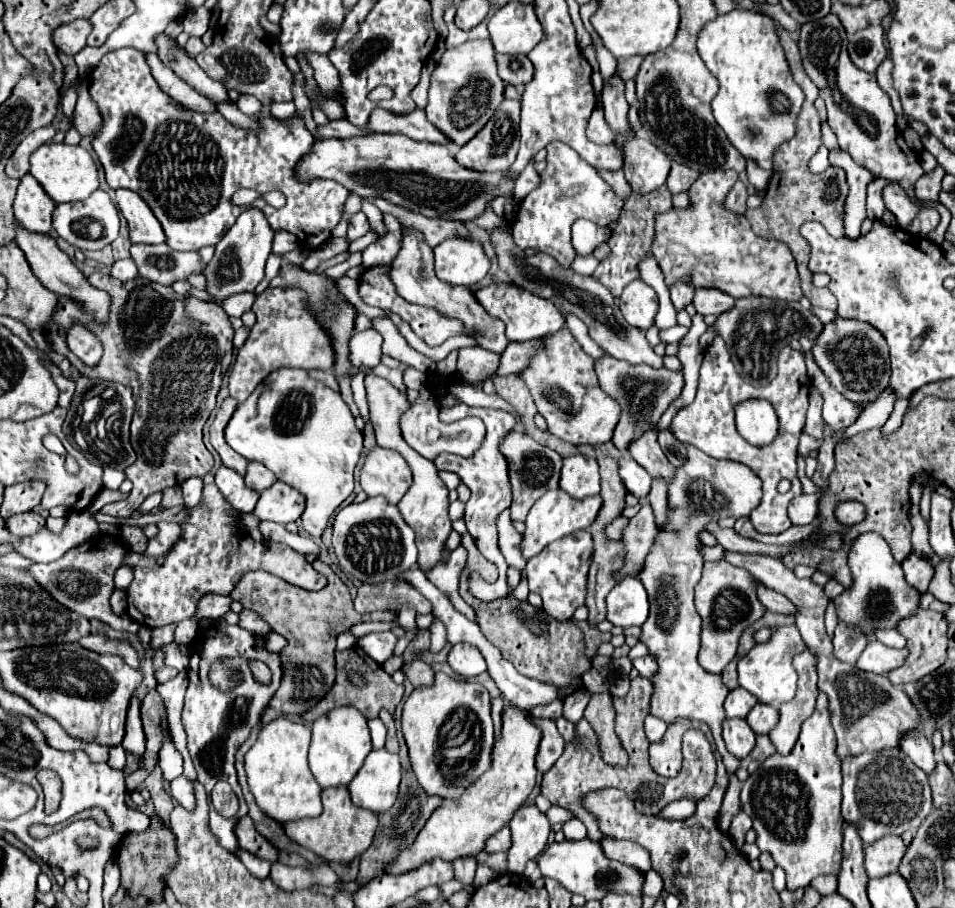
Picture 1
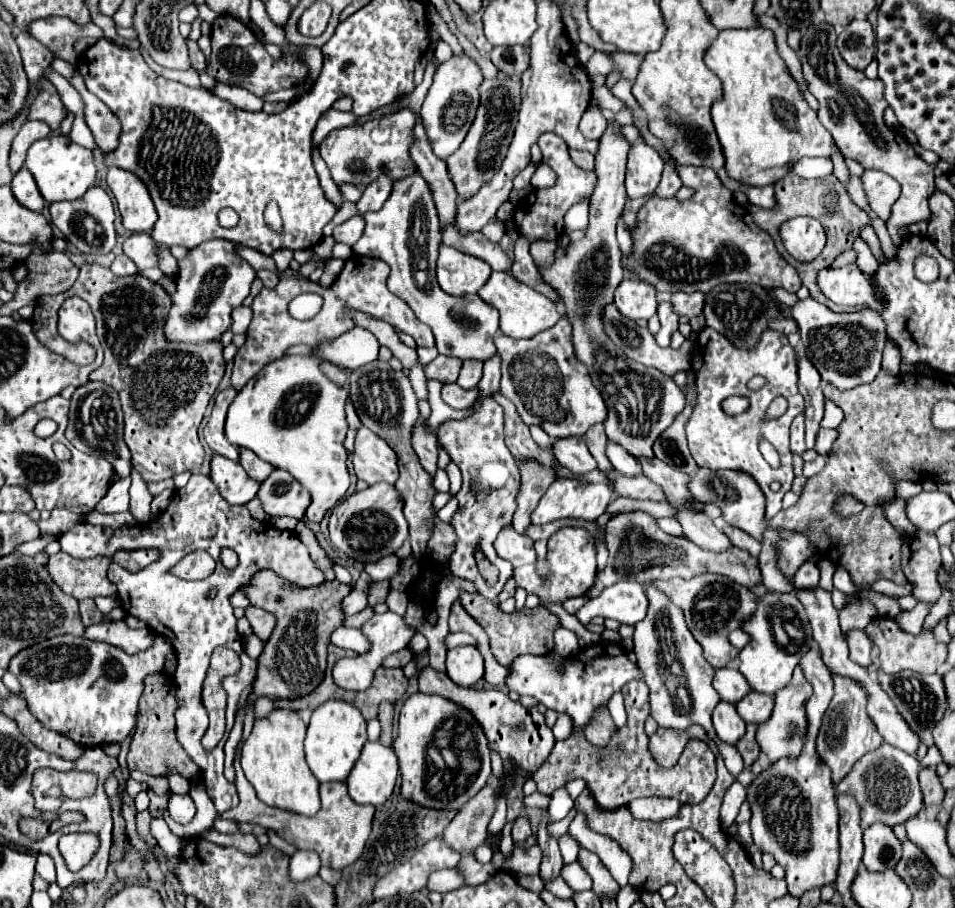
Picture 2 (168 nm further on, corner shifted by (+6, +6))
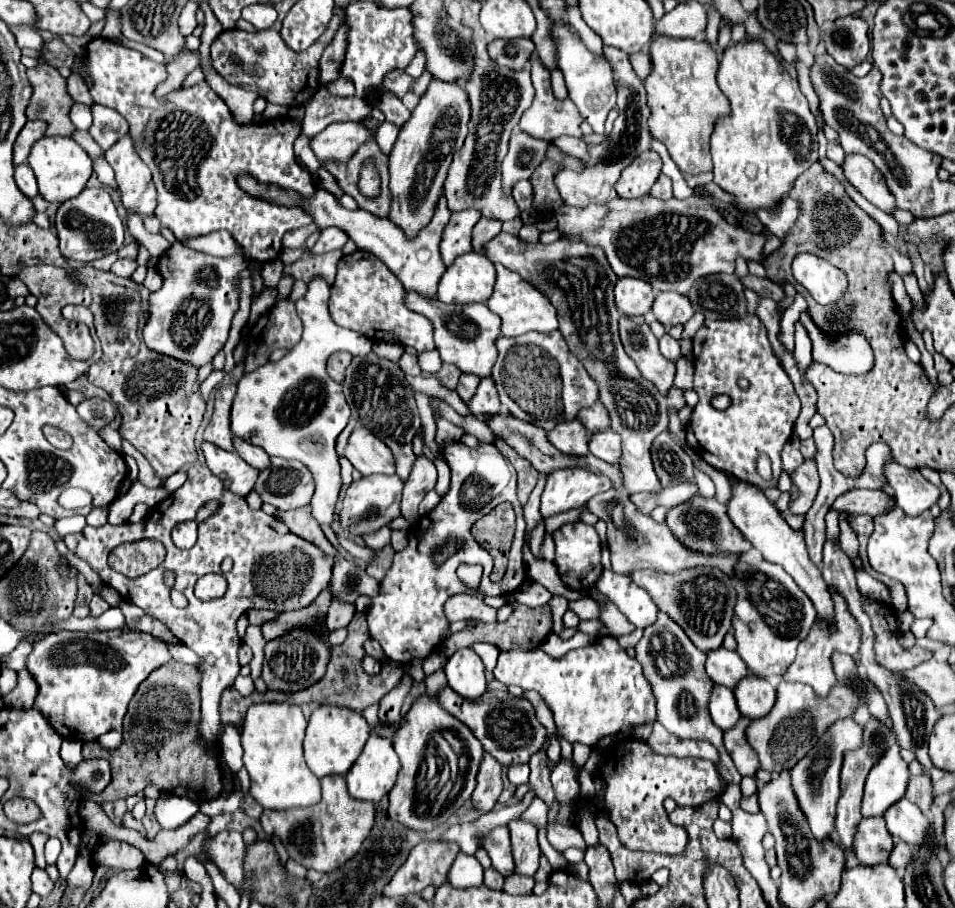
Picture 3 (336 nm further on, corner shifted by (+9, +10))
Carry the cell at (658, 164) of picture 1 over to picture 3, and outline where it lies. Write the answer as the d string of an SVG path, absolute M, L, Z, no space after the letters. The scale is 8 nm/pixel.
M645 151L633 159L615 185L619 197L641 197L651 191L661 173L661 157L655 151Z

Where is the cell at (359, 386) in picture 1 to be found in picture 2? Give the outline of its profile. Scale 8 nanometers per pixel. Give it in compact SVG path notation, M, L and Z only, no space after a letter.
M360 427L356 433L352 465L358 479L366 481L368 485L374 485L380 481L394 485L398 479L396 453L388 447L384 439L376 437L366 427Z

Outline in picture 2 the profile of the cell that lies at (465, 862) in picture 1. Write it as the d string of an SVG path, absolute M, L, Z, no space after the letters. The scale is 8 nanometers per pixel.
M486 785L476 797L472 797L452 819L444 831L446 843L456 851L474 849L486 841L486 829L494 815L496 791L492 785Z

